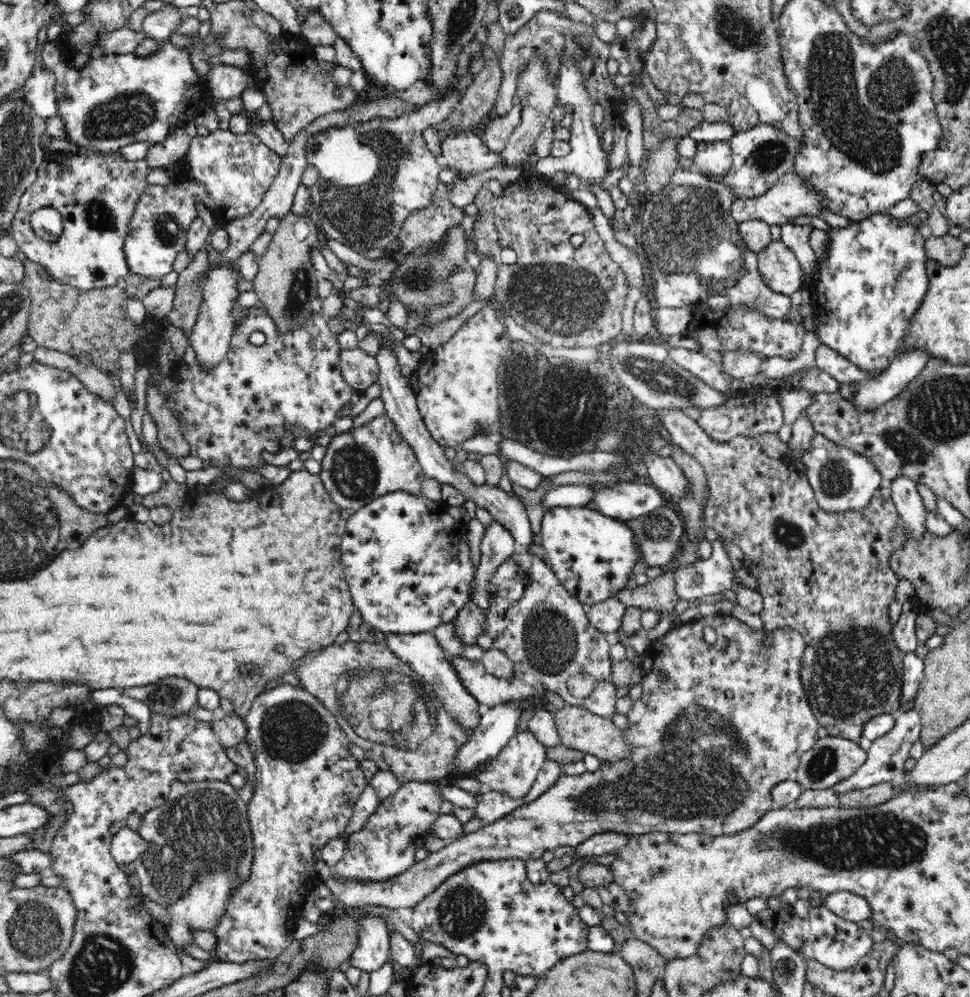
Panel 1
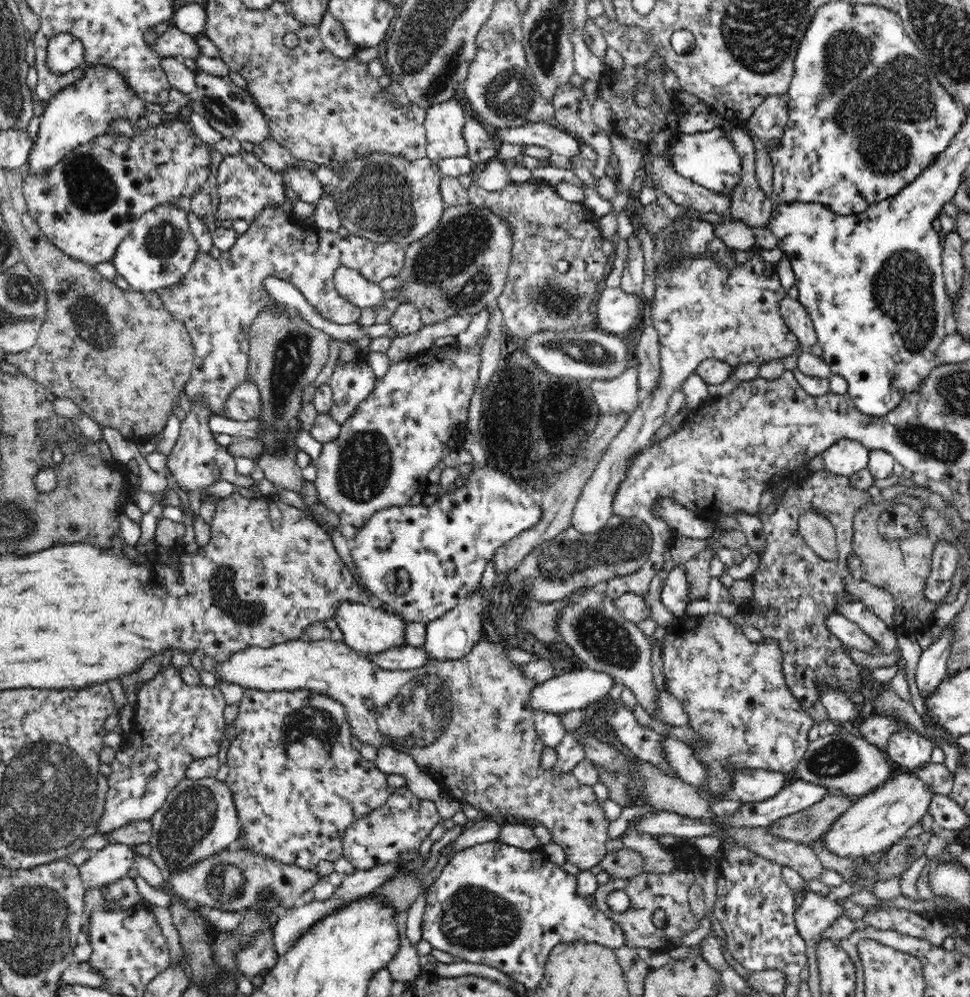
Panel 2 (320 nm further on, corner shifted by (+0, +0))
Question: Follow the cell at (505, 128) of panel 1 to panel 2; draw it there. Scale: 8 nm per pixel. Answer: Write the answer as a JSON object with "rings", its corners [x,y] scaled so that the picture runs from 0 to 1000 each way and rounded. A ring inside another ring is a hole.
{"rings":[[[484,114],[479,122],[477,139],[481,148],[482,160],[487,160],[495,169],[505,159],[512,156],[513,142],[499,129],[499,123]]]}

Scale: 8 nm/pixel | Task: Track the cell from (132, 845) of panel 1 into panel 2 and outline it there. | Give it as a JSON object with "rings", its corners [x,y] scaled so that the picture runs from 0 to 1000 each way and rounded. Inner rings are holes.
{"rings":[[[113,846],[105,853],[98,854],[81,869],[82,879],[91,891],[114,888],[130,880],[139,867],[139,857],[135,848]]]}

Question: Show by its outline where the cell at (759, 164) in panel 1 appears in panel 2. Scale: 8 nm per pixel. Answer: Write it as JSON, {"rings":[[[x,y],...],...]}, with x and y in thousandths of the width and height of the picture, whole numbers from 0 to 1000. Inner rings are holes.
{"rings":[[[794,95],[777,110],[769,122],[770,130],[777,133],[790,150],[801,145],[813,119],[811,95]]]}

